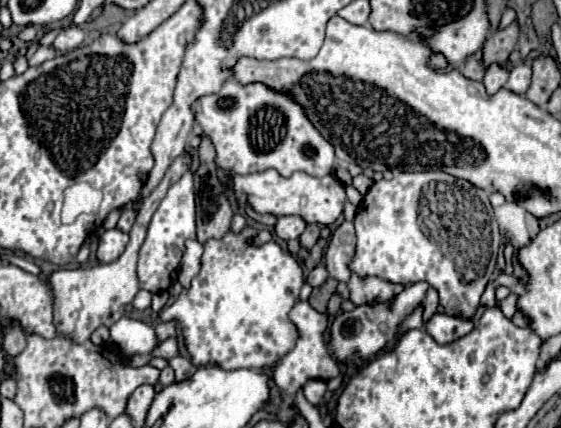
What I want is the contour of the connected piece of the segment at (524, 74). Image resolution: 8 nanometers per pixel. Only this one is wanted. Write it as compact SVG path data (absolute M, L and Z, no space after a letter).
M520 63L520 65L514 65L510 69L510 77L506 81L506 89L518 93L518 95L524 95L526 89L530 87L530 79L532 79L532 67L530 63Z

